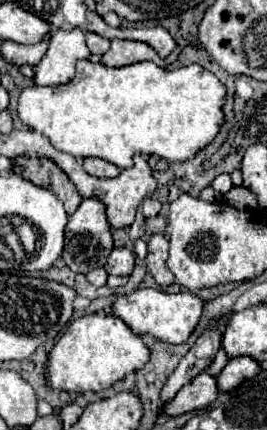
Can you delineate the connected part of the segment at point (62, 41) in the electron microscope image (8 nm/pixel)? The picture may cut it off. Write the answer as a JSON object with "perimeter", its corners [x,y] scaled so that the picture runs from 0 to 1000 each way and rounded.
{"perimeter":[[[277,65],[262,74],[210,70],[187,88],[180,121],[127,153],[135,200],[217,200],[262,191],[277,181],[285,144],[330,130],[337,116],[300,65]]]}

